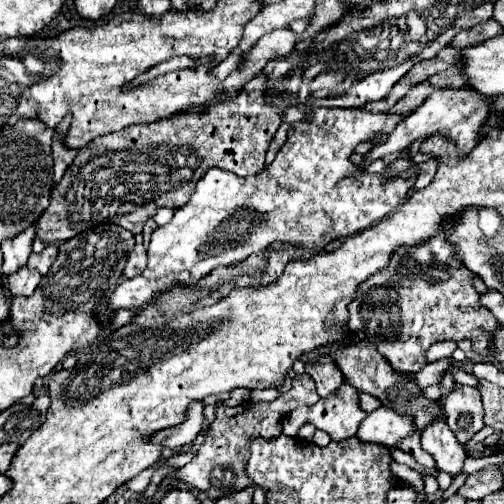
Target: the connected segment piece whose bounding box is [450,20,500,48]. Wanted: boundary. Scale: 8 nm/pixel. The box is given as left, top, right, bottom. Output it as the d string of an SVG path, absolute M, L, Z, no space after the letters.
M488 20L488 22L484 22L484 24L478 24L478 26L460 30L460 32L452 38L450 46L454 46L454 48L468 48L468 46L480 44L480 42L486 40L486 38L498 36L498 34L500 34L500 24L496 24L494 20Z

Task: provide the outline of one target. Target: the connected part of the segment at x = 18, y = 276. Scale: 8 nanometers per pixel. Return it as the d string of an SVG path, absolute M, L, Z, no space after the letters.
M22 266L18 272L8 276L8 290L12 292L12 296L32 296L34 288L40 282L40 272L36 270L28 270L26 266Z

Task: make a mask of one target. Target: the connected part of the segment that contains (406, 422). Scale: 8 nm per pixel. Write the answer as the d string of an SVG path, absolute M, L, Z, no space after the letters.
M376 408L360 422L356 438L364 444L394 446L396 440L402 440L412 430L416 428L410 416L400 416L396 412L388 412L386 408Z

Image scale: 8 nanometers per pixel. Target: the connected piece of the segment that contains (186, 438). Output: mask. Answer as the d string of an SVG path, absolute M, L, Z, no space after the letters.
M196 402L188 410L188 416L182 424L164 428L162 432L154 432L150 436L150 442L162 444L166 448L180 448L180 446L192 444L192 440L198 436L200 428L202 428L202 420L204 420L204 406L202 406L202 402Z

